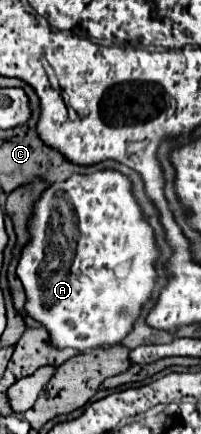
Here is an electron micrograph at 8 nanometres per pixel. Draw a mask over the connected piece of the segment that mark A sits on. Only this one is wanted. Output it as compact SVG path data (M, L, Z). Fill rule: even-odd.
M99 169L91 175L75 173L65 181L49 185L41 193L41 197L33 203L33 211L27 223L31 229L31 239L21 251L17 277L21 279L27 297L25 313L47 331L49 345L57 349L71 347L79 353L121 345L121 341L127 337L127 333L131 333L135 321L139 319L141 307L151 299L157 281L155 263L161 257L161 251L155 243L153 227L149 225L141 205L133 195L131 179L117 169Z

